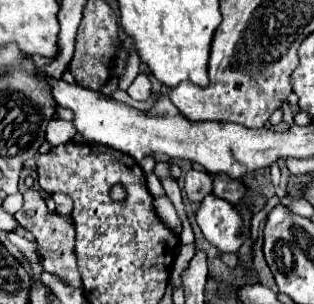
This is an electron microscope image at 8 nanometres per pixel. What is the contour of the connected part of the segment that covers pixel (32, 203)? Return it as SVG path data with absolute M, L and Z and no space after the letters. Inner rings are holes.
M26 190L24 192L24 206L22 206L22 210L16 212L16 220L22 228L32 232L34 240L38 242L40 254L44 256L44 262L42 262L44 270L60 276L72 288L82 288L82 280L80 280L78 266L76 266L75 228L72 218L66 218L60 214L50 214L46 208L46 202L40 198L38 190Z

